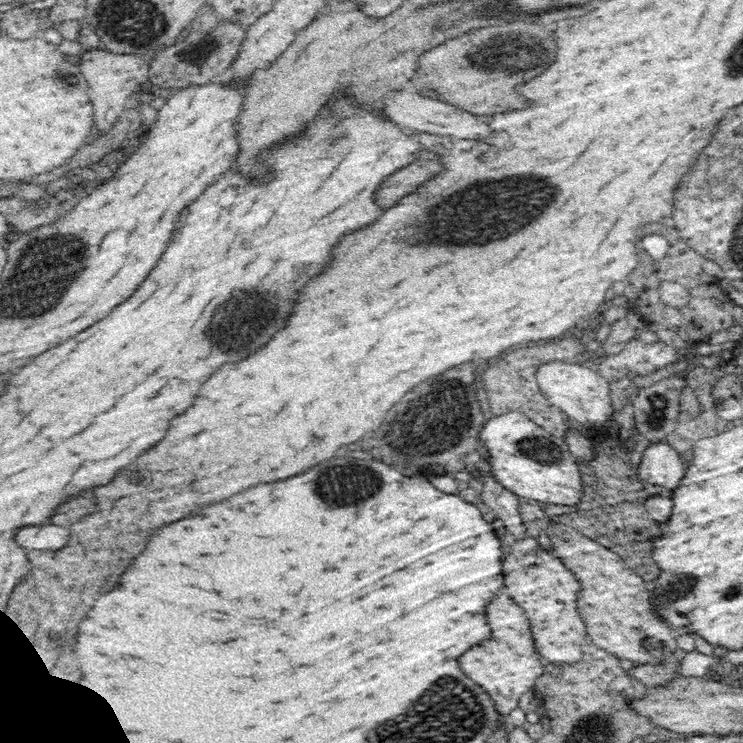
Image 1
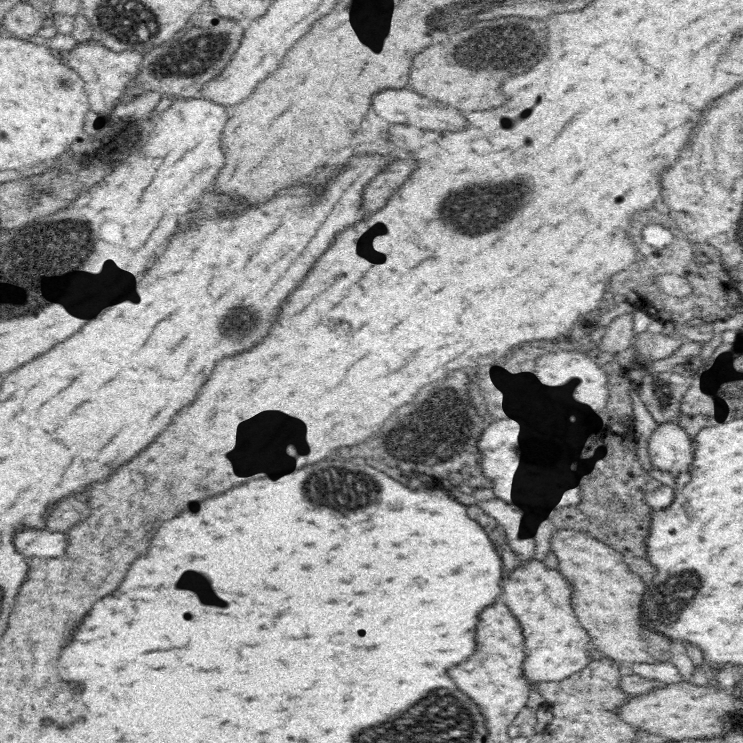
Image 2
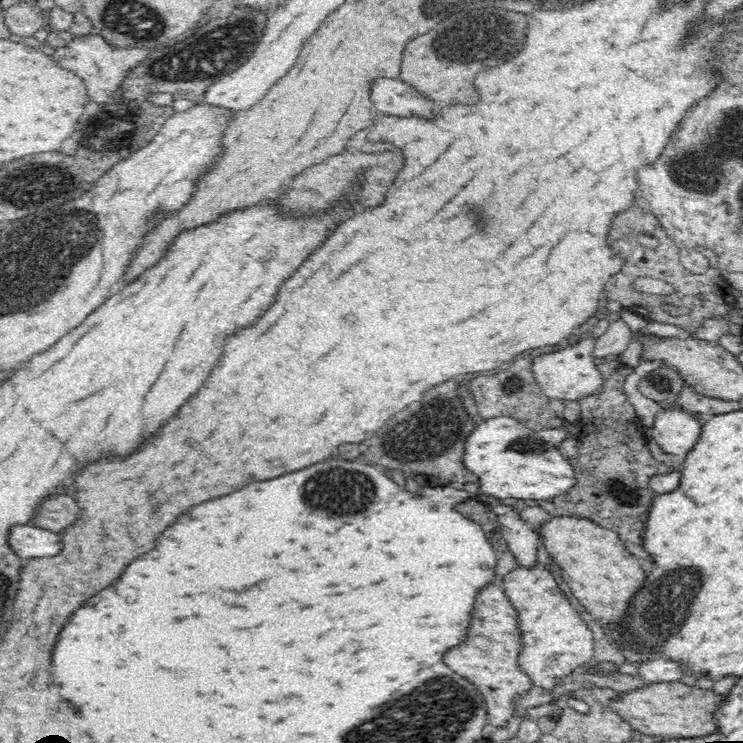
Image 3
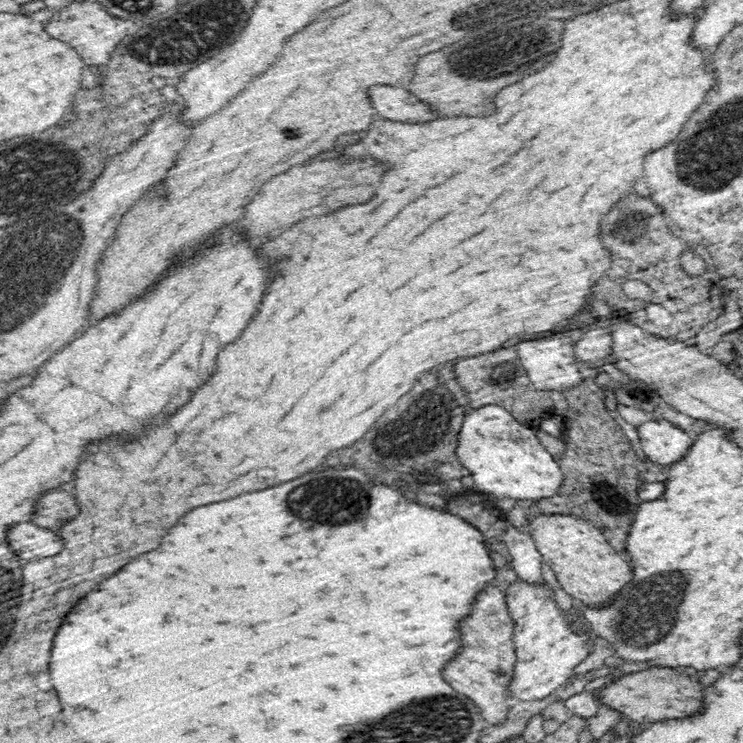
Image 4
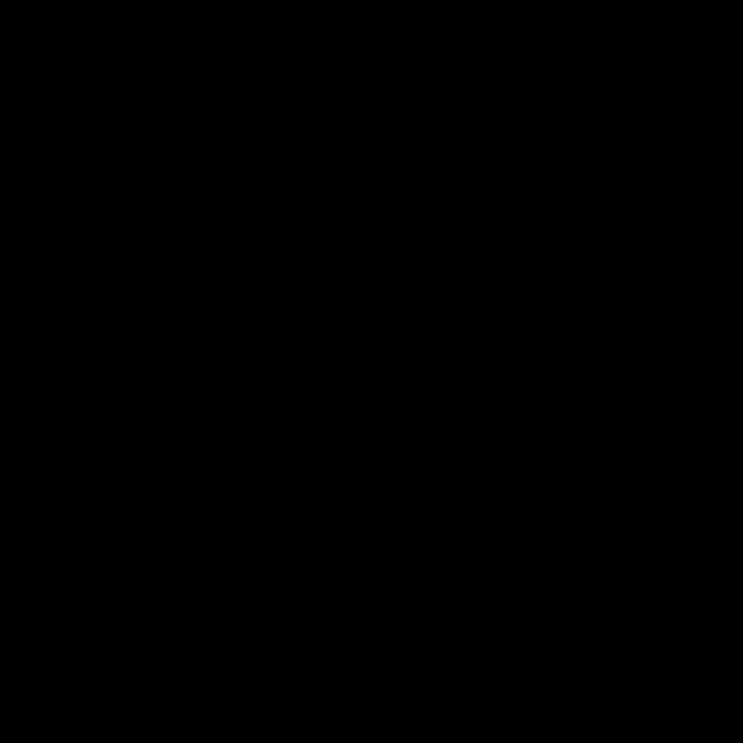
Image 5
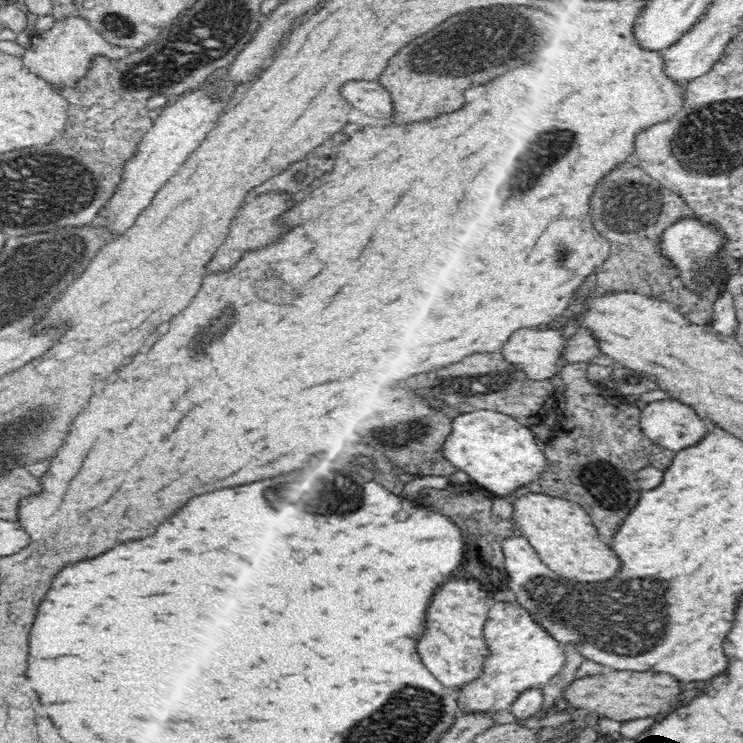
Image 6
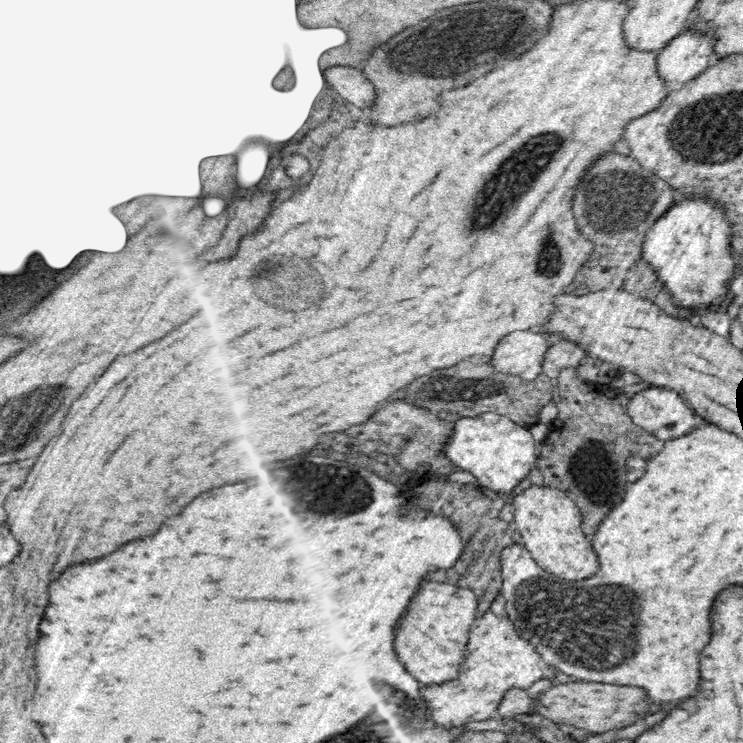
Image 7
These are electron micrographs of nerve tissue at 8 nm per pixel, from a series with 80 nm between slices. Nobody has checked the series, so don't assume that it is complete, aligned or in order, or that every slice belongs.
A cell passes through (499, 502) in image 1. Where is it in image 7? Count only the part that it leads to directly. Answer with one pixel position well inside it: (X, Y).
(700, 518)

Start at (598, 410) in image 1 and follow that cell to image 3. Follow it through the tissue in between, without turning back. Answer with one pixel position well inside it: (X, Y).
(567, 374)

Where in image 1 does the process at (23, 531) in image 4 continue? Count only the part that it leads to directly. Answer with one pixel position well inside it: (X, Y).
(46, 537)

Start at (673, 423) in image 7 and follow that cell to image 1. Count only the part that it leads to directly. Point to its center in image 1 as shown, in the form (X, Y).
(661, 467)

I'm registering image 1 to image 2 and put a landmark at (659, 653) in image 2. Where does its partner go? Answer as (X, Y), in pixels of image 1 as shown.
(653, 647)

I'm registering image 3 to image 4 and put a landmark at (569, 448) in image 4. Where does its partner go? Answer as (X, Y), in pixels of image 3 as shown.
(576, 445)

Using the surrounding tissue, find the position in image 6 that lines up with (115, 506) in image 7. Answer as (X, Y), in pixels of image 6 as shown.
(118, 505)

